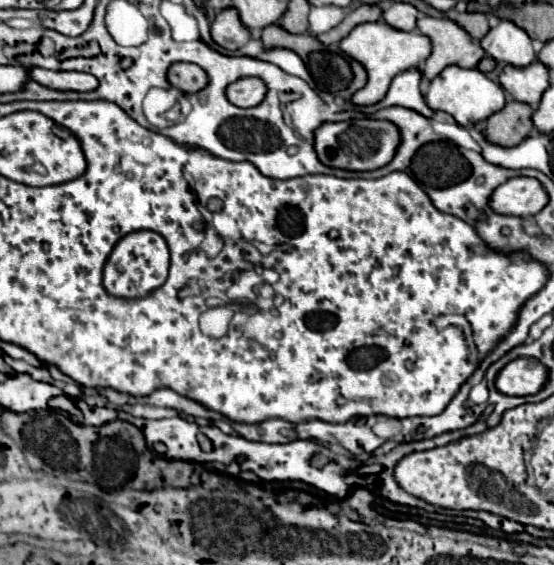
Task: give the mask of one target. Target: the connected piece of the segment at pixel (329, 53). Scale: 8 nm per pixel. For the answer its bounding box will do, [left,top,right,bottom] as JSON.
[262,25,366,101]

